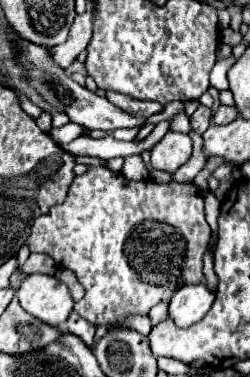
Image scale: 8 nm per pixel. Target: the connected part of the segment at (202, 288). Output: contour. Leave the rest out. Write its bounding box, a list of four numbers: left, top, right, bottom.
[168,284,214,328]

